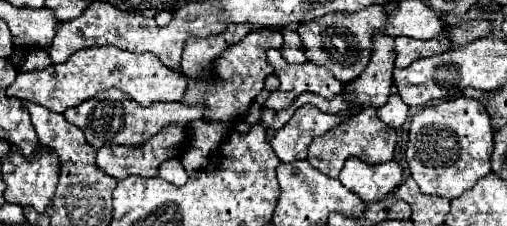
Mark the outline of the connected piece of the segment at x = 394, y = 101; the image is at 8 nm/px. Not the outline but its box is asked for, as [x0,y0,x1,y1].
[377,84,409,128]

